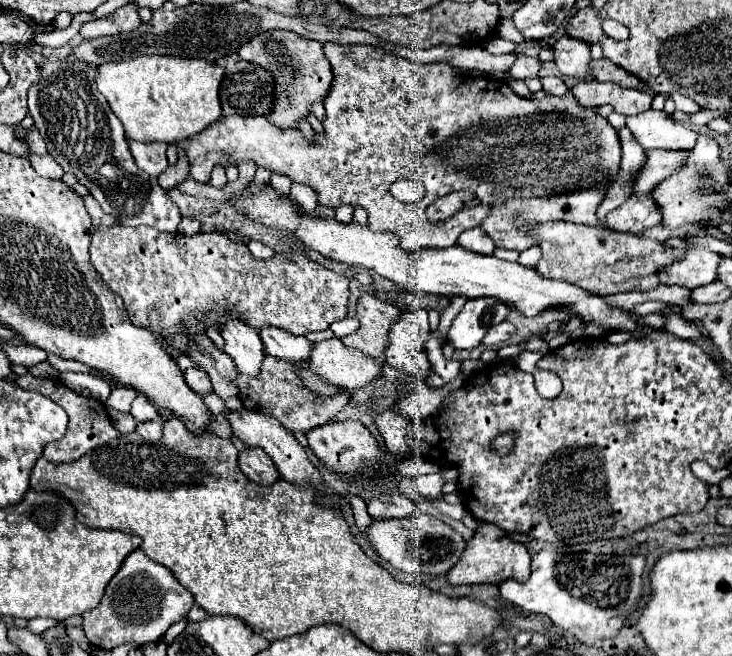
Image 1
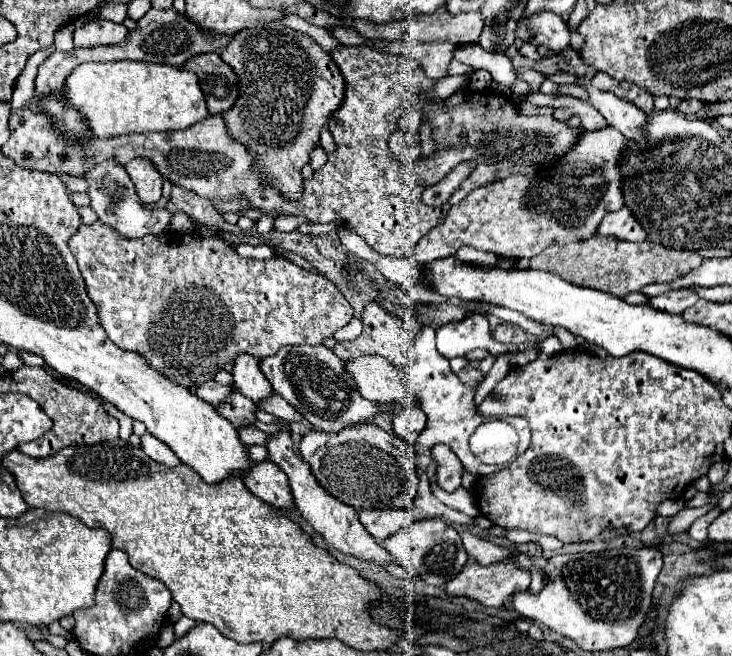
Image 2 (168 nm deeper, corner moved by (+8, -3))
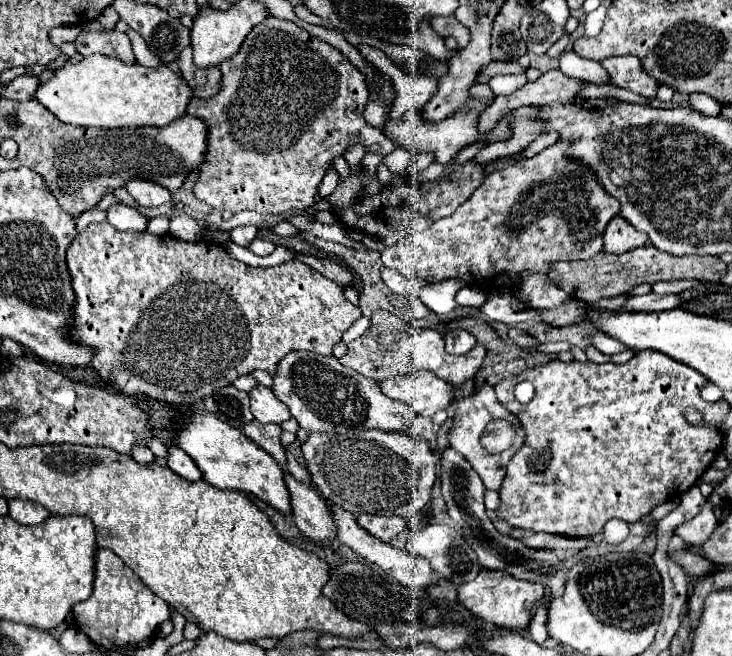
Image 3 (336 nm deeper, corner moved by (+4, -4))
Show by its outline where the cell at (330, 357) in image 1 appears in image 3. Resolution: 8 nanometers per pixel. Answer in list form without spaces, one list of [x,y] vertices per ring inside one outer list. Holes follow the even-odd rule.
[[[429,370],[383,378],[379,382],[379,388],[385,396],[407,404],[415,414],[427,418],[439,410],[445,410],[451,402],[451,386]]]

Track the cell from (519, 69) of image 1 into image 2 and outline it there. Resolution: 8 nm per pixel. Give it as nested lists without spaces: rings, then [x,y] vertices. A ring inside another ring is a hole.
[[[525,71],[525,73],[519,75],[519,77],[531,85],[531,89],[529,89],[531,93],[537,93],[539,87],[541,87],[541,83],[545,81],[545,75],[541,75],[541,73],[537,73],[537,71]]]

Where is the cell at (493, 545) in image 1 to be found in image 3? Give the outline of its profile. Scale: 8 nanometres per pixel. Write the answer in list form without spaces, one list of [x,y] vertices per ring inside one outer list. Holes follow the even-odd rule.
[[[481,570],[473,582],[461,584],[457,588],[457,598],[465,608],[473,610],[473,614],[477,614],[481,620],[501,628],[527,628],[531,620],[529,610],[533,602],[539,600],[541,596],[543,596],[541,584],[517,580],[507,572],[489,572],[489,570]]]

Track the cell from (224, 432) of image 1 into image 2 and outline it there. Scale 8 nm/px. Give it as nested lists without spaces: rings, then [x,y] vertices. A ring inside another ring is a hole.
[[[239,429],[239,435],[241,435],[241,441],[245,441],[247,445],[267,445],[269,441],[269,433],[265,431],[259,431],[259,429]]]

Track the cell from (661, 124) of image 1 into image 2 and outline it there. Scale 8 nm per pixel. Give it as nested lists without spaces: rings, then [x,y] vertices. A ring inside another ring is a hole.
[[[581,75],[579,83],[585,87],[589,95],[589,103],[605,117],[605,121],[621,131],[627,139],[641,139],[643,133],[639,131],[639,125],[645,123],[647,115],[633,103],[615,97],[611,91],[601,91],[591,87],[593,75]]]

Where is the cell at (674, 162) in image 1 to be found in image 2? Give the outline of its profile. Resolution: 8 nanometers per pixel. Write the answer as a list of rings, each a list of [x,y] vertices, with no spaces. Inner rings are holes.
[[[607,127],[601,131],[583,131],[577,143],[569,149],[569,153],[565,153],[553,165],[551,171],[539,171],[533,177],[511,175],[503,181],[493,181],[475,189],[459,205],[453,205],[449,209],[443,223],[439,223],[427,235],[421,237],[421,241],[413,249],[413,259],[425,265],[425,263],[431,263],[433,259],[445,259],[449,255],[455,255],[457,249],[463,245],[493,253],[497,257],[531,259],[553,243],[565,245],[565,243],[593,237],[597,233],[597,227],[603,215],[623,207],[621,167],[619,167],[619,155],[621,155],[623,143],[625,143],[625,137],[613,127]]]

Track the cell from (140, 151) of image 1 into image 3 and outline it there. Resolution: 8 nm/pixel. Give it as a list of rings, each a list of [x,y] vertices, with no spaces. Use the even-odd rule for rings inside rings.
[[[133,178],[125,184],[127,192],[141,204],[141,206],[161,206],[161,204],[169,204],[171,202],[171,192],[167,192],[167,188],[153,184],[149,180],[143,178]]]

